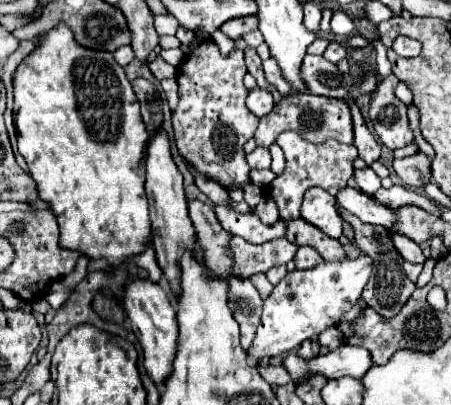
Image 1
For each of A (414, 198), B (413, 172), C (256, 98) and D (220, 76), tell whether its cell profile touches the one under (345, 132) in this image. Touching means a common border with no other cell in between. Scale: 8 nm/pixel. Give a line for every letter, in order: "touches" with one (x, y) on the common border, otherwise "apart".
A: apart
B: apart
C: touches (269, 111)
D: touches (257, 127)

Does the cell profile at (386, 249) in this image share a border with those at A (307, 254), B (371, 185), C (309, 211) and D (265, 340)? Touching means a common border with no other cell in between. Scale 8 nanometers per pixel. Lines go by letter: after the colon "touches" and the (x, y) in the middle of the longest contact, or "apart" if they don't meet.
A: apart
B: apart
C: touches (339, 213)
D: touches (371, 270)

